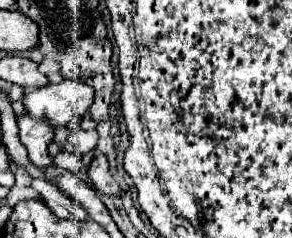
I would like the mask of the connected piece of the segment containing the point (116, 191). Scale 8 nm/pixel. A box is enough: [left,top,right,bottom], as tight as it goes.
[88,153,120,195]

